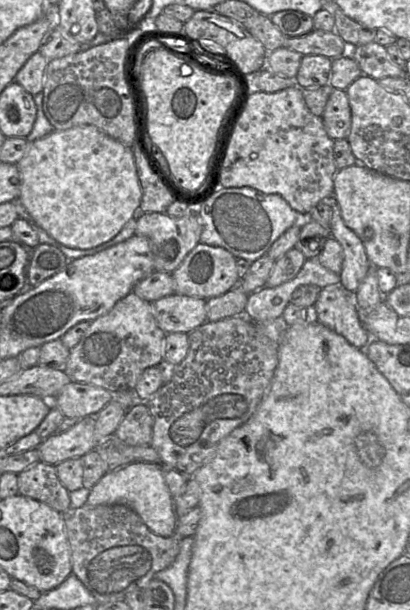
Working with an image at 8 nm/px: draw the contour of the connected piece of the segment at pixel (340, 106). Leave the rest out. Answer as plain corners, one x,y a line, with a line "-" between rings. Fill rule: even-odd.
345,90
332,91
321,117
331,139
347,139
351,129
351,109

